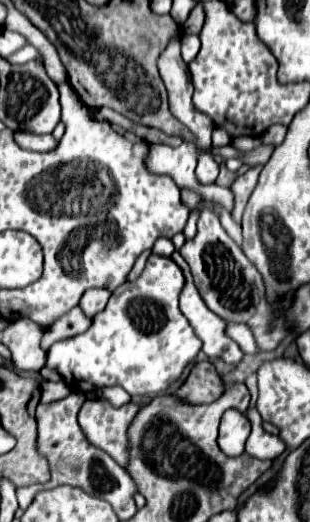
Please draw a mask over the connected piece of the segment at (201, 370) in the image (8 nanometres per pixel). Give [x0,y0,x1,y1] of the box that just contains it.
[175,360,223,404]

